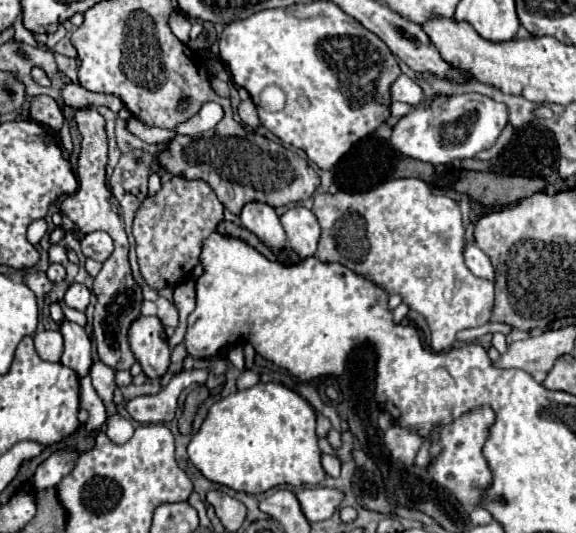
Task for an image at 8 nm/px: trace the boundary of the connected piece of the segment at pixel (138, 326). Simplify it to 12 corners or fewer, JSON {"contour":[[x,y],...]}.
{"contour":[[141,316],[129,342],[147,378],[161,378],[171,348],[157,316]]}

